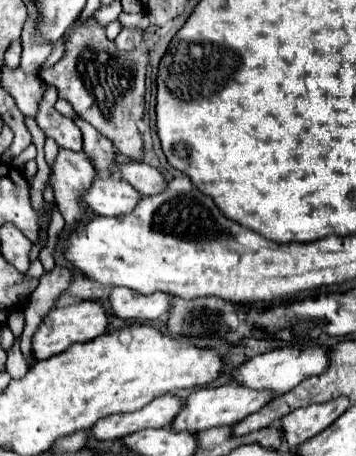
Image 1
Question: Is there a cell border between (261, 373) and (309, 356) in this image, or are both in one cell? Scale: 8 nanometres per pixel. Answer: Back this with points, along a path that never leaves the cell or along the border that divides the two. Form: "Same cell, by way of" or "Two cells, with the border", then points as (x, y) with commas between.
Same cell, by way of (269, 378)

